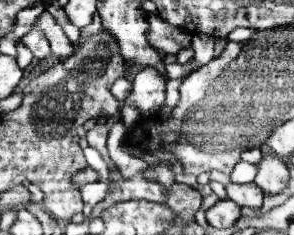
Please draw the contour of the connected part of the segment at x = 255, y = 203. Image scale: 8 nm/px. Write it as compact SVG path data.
M228 184L226 190L228 190L228 198L234 200L238 206L252 210L262 208L264 196L256 184Z

